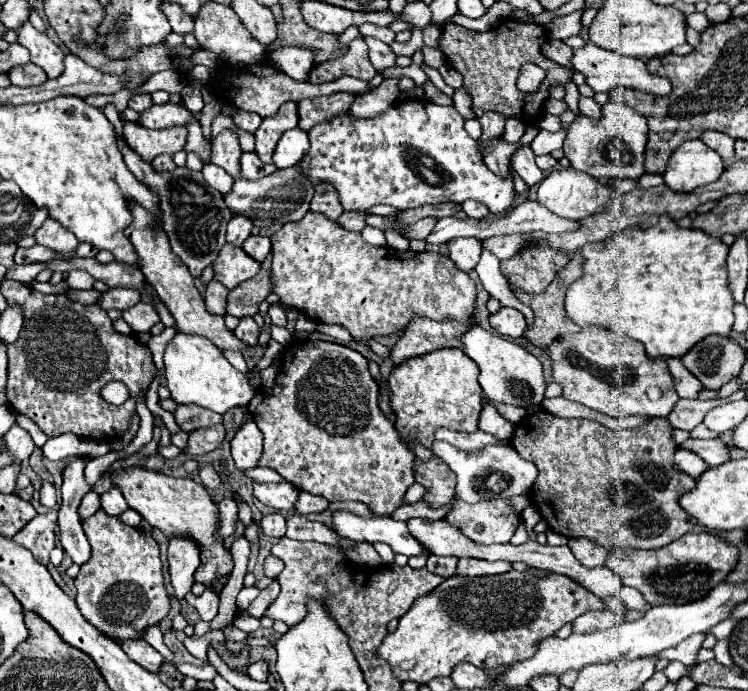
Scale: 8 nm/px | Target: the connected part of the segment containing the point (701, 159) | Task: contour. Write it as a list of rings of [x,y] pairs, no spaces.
[[[693,139],[693,141],[681,143],[681,147],[677,147],[677,151],[673,151],[673,155],[669,159],[669,167],[665,169],[663,177],[665,177],[665,185],[673,191],[693,191],[697,187],[713,183],[723,171],[725,171],[725,163],[719,157],[719,153],[713,151],[711,147],[707,147],[701,139]]]

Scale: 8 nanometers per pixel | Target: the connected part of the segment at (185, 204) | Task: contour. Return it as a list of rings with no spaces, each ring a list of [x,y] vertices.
[[[123,137],[119,139],[119,149],[123,153],[129,171],[159,197],[159,209],[163,213],[163,229],[169,235],[173,253],[189,267],[193,277],[201,277],[203,269],[213,263],[213,259],[225,245],[225,229],[231,215],[229,209],[225,207],[223,195],[217,189],[209,187],[201,173],[191,171],[187,167],[177,167],[171,173],[153,171],[149,163],[133,155],[133,151],[125,145]]]

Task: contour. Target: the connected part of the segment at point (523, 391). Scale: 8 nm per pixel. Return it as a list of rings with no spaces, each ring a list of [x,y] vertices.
[[[475,325],[471,331],[465,333],[463,343],[465,343],[463,351],[479,367],[479,385],[487,399],[499,401],[499,403],[509,403],[509,405],[541,405],[543,403],[547,383],[543,377],[543,367],[537,357],[533,357],[523,347],[519,347],[499,335],[487,333],[479,325]]]

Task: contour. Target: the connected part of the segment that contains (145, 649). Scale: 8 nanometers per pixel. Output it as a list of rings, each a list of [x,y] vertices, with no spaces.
[[[133,639],[133,641],[121,641],[121,649],[129,655],[129,659],[133,659],[137,665],[145,667],[147,671],[159,673],[161,663],[163,663],[163,655],[159,651],[155,651],[147,641],[143,639]]]

